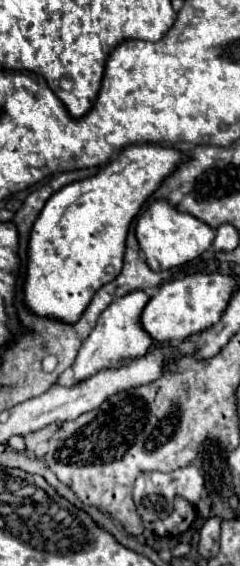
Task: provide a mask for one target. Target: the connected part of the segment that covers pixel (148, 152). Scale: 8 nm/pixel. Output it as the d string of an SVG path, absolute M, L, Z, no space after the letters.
M132 145L126 147L110 165L106 165L100 173L94 177L70 183L62 187L50 201L44 205L42 213L38 215L32 235L30 235L30 247L28 247L28 275L24 285L24 301L26 305L38 313L56 317L66 323L78 321L78 317L88 307L92 295L106 283L114 281L122 269L122 257L124 257L124 245L126 235L132 219L140 211L142 203L156 191L156 187L162 183L166 175L170 175L178 163L184 159L184 155L176 149L162 147L162 145Z

